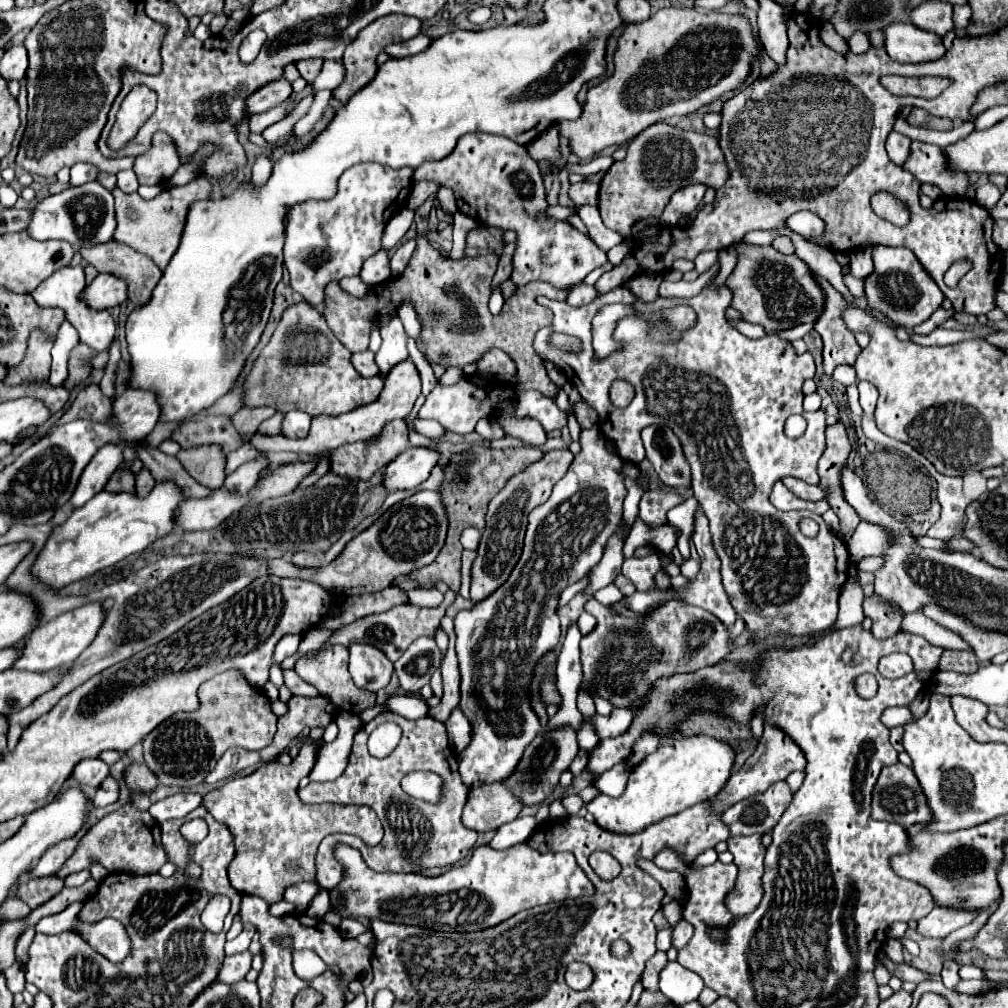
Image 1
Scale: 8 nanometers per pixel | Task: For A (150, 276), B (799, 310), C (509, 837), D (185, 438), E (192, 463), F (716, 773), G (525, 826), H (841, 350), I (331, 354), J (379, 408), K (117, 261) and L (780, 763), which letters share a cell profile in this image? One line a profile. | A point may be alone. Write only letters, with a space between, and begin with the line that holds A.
A K
B
C G
D
E
F
H
I
J
L

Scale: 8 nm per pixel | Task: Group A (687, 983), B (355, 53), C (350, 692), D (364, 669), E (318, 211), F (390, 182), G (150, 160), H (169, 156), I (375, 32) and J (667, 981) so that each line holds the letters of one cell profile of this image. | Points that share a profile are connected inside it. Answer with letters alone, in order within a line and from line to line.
A J
B I
C
D
E F
G H

